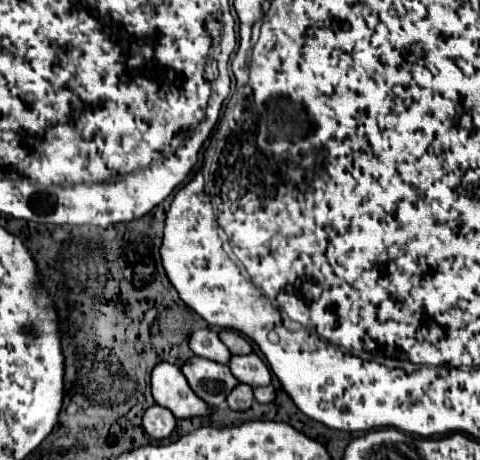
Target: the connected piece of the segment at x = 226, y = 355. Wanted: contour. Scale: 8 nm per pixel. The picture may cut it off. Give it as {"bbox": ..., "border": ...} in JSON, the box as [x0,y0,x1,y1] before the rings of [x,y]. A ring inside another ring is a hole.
{"bbox":[188,330,230,364],"border":[[[194,330],[192,338],[188,340],[188,346],[194,354],[208,360],[216,360],[220,364],[228,364],[230,360],[230,350],[220,342],[214,330]]]}

